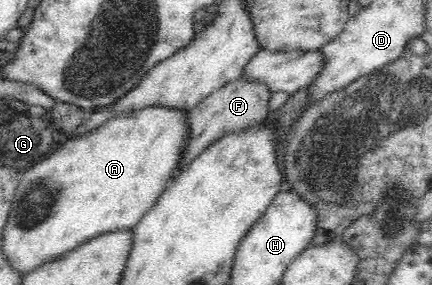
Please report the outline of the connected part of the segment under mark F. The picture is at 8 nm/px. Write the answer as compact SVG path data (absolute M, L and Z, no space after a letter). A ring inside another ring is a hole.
M238 78L225 87L209 94L200 104L197 104L187 113L186 122L189 128L186 147L181 151L178 167L173 173L172 179L180 176L190 166L194 158L198 158L212 144L222 140L224 136L236 134L236 132L248 132L248 129L256 128L266 118L268 110L268 98L270 91L260 81L244 81Z

